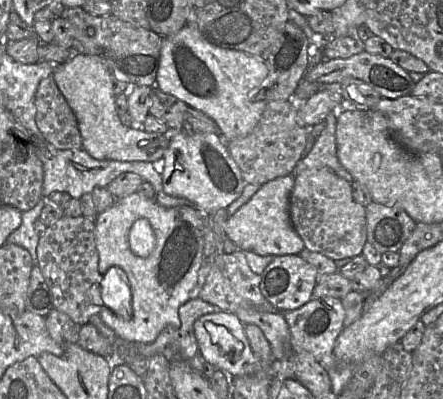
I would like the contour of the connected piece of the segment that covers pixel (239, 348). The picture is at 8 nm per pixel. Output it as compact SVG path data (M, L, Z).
M226 311L198 318L194 323L194 334L204 361L232 377L255 374L260 369L260 361L252 351L244 326L236 315Z

